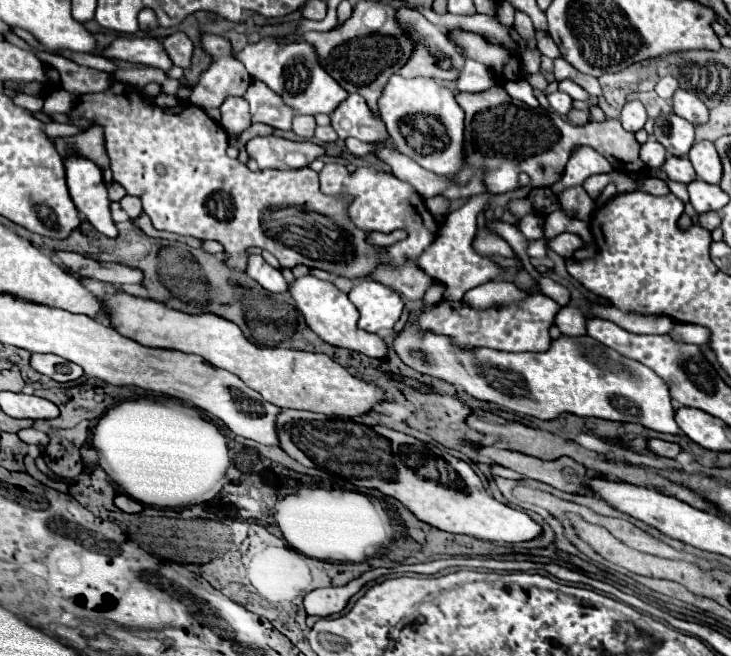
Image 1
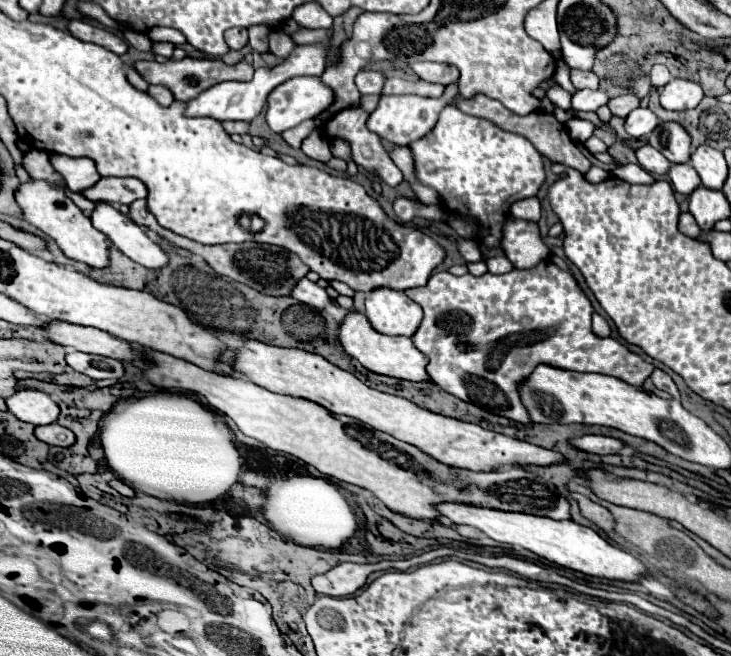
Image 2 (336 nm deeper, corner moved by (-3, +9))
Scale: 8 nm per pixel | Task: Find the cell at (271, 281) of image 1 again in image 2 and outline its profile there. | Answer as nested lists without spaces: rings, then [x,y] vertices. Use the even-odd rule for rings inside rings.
[[[303,278],[299,280],[299,284],[293,288],[293,298],[307,304],[307,306],[313,306],[317,310],[323,310],[325,306],[333,304],[333,298],[325,292],[325,288],[317,286],[315,282]]]

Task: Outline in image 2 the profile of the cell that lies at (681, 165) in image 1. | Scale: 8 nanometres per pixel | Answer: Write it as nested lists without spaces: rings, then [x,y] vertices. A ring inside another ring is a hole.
[[[673,164],[669,170],[669,178],[671,178],[671,186],[675,192],[689,196],[697,186],[701,186],[701,180],[697,176],[697,170],[693,170],[693,166],[687,164]]]

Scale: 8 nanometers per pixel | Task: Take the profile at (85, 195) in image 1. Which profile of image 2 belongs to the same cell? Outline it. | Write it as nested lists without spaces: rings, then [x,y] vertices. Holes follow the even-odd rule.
[[[99,202],[91,214],[91,222],[113,242],[115,248],[119,248],[133,262],[151,270],[159,270],[169,264],[165,250],[157,242],[153,242],[141,230],[141,226],[137,226],[129,216],[123,216],[111,204]]]

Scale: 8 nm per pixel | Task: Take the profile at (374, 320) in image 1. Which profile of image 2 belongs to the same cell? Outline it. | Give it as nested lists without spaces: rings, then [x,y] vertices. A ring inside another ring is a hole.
[[[379,288],[367,294],[367,318],[379,334],[387,336],[407,336],[411,338],[423,318],[419,304],[409,300],[405,292],[391,288]]]

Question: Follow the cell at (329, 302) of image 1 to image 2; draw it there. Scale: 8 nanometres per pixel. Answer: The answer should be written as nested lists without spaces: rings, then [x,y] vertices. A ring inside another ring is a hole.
[[[351,310],[341,328],[339,328],[339,340],[345,348],[345,352],[349,356],[353,356],[355,360],[359,360],[367,370],[375,372],[375,374],[383,374],[383,376],[393,376],[399,380],[413,380],[413,382],[427,382],[431,380],[425,366],[427,366],[427,358],[425,354],[421,354],[411,338],[389,338],[389,336],[381,336],[379,332],[373,330],[373,326],[369,324],[369,320]]]

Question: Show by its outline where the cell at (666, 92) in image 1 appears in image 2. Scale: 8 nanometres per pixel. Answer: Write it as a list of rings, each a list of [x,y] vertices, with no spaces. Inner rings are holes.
[[[657,64],[657,66],[653,66],[653,68],[651,68],[649,78],[651,78],[651,84],[659,90],[659,88],[663,88],[663,86],[671,80],[671,74],[669,74],[669,70],[667,70],[665,66]]]

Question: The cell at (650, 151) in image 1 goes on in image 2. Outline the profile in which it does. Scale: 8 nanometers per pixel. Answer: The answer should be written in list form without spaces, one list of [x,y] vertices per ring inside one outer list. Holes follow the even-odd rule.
[[[649,144],[637,148],[637,160],[639,160],[639,166],[649,174],[667,174],[671,166],[669,162],[665,162],[665,156],[657,154],[657,150],[653,150],[653,146]]]

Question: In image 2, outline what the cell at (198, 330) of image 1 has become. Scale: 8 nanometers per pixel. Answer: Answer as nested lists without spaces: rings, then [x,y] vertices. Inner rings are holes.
[[[245,338],[243,348],[235,350],[235,360],[231,360],[231,364],[237,376],[245,376],[257,386],[263,386],[275,394],[311,400],[327,408],[331,414],[357,418],[369,424],[371,428],[387,432],[395,436],[397,440],[405,440],[417,446],[419,450],[423,450],[425,454],[437,458],[439,462],[455,466],[455,468],[465,468],[473,472],[493,472],[503,466],[525,468],[525,466],[553,466],[553,464],[567,462],[565,456],[559,452],[545,450],[541,446],[533,446],[529,442],[485,430],[471,422],[445,418],[441,414],[415,406],[413,402],[405,398],[373,390],[365,386],[351,372],[345,372],[337,368],[335,364],[327,362],[323,356],[311,354],[299,348],[277,348],[277,346],[269,346],[269,344]]]

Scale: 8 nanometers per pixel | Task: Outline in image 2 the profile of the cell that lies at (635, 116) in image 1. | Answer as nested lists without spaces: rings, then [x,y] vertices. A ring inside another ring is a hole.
[[[637,108],[627,116],[625,130],[631,138],[639,140],[641,136],[647,136],[649,132],[653,132],[657,124],[659,124],[659,118],[649,108]]]

